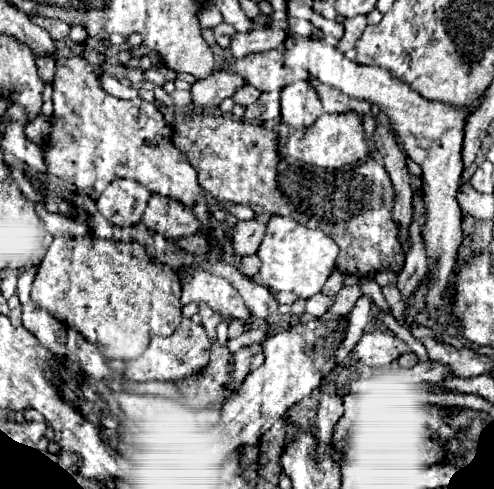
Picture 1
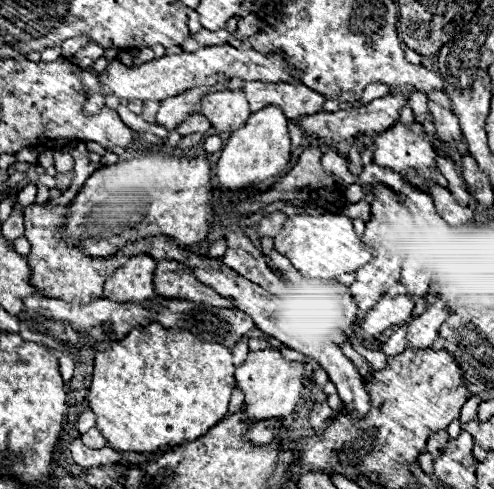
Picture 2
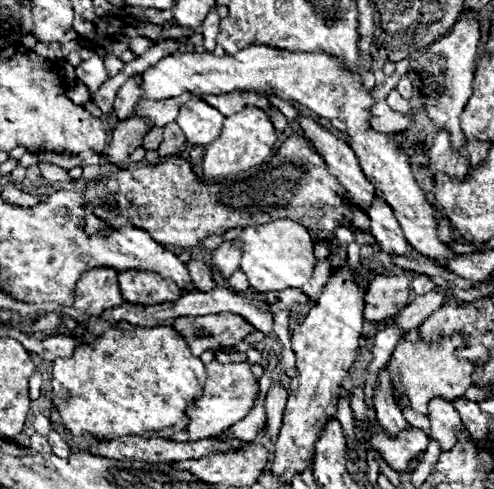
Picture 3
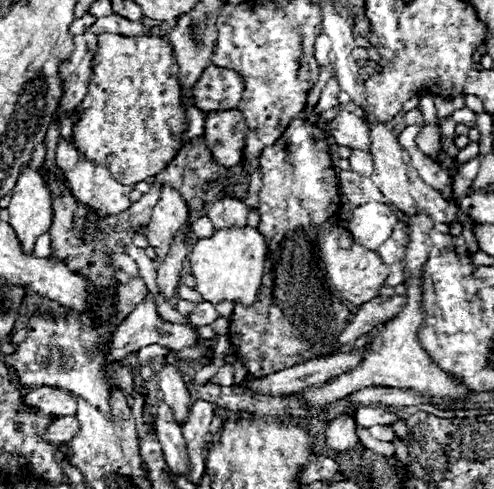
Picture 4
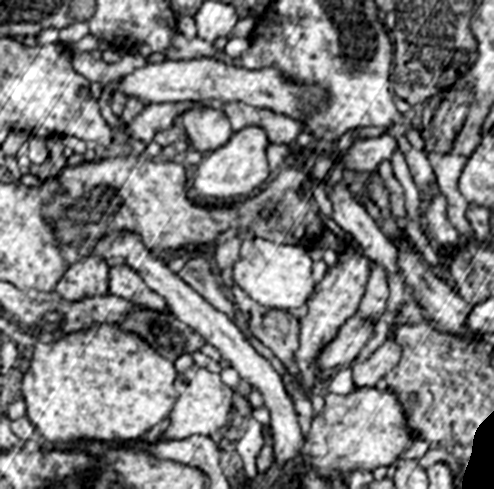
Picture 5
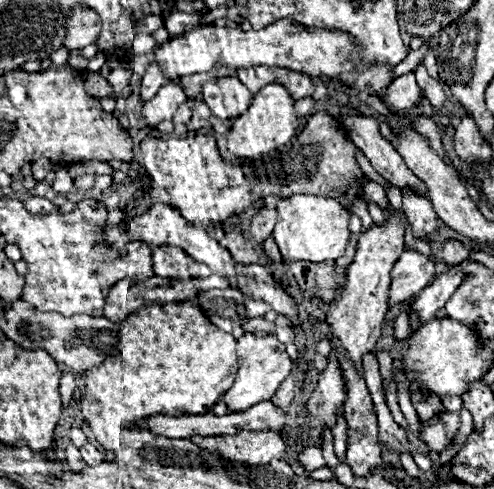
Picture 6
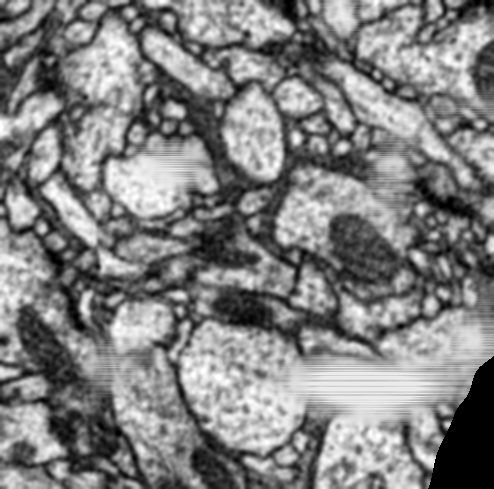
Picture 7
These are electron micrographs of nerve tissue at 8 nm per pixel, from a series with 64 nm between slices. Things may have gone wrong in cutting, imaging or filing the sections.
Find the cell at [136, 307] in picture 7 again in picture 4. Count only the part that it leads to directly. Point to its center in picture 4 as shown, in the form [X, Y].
[91, 185]

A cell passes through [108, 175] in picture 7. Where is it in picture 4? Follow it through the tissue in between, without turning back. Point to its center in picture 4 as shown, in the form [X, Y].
[229, 266]

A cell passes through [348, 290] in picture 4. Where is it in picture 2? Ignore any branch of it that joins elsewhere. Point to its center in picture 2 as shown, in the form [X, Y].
[259, 150]

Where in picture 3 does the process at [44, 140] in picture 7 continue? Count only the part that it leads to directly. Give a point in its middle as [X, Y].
[385, 228]

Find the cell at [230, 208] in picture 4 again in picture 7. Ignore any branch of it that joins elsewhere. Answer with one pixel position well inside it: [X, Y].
[206, 183]

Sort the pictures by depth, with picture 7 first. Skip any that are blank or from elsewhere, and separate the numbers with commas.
7, 2, 5, 6, 3, 1, 4

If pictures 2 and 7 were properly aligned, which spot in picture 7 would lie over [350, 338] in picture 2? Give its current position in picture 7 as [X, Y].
[83, 233]

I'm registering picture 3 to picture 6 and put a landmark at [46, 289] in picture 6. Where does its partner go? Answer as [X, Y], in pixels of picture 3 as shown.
[17, 279]

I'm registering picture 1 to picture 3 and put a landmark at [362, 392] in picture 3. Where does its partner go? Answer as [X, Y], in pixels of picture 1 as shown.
[306, 421]

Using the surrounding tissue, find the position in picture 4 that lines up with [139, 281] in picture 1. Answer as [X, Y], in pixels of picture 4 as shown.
[152, 132]

